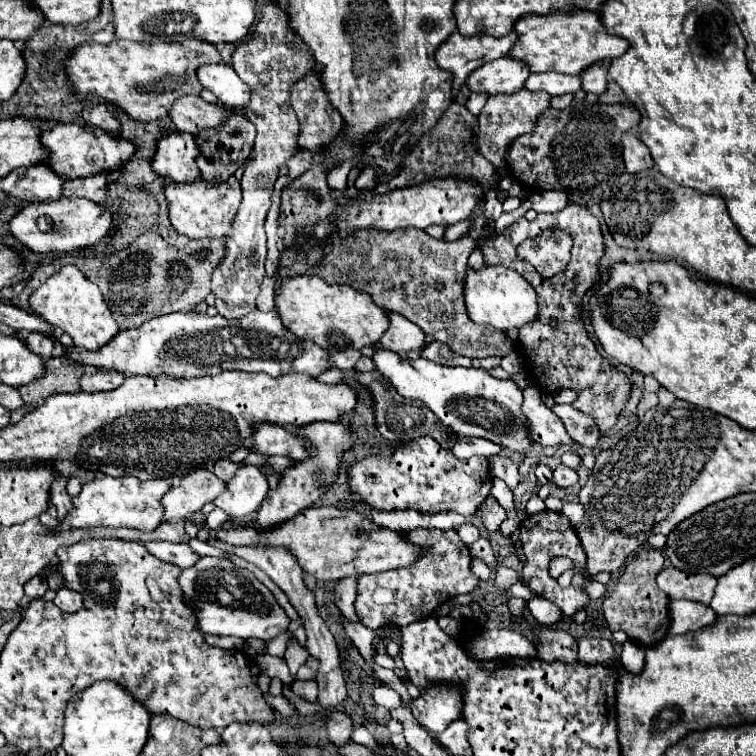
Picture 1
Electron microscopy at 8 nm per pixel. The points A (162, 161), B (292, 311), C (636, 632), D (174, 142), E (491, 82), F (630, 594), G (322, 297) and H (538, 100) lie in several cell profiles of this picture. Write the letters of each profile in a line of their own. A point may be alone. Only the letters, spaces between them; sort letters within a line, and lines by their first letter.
A D
B G
C F
E
H

